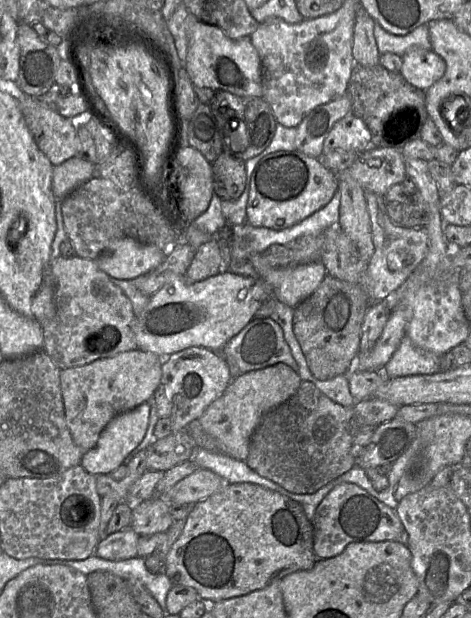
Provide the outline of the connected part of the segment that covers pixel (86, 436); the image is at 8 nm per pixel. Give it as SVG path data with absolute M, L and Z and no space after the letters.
M135 349L83 366L61 369L65 421L73 441L84 453L96 446L100 434L116 415L152 400L161 385L161 365L162 358L156 354Z

